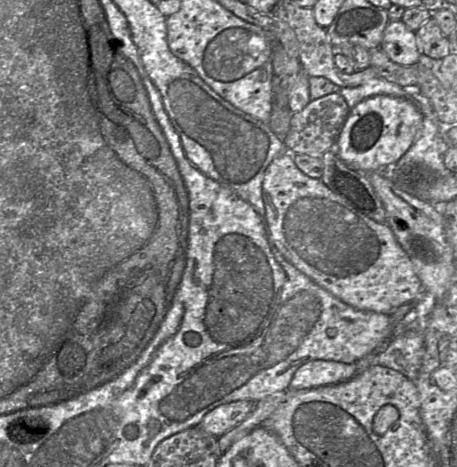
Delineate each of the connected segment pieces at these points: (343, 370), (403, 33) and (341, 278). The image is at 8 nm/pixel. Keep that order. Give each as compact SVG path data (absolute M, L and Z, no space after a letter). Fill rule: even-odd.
M312 360L301 365L293 375L289 390L311 389L346 382L357 374L355 363Z
M401 20L389 21L384 29L380 47L393 62L402 66L417 66L421 56L415 32Z
M294 155L276 157L265 170L262 196L271 239L300 272L344 303L361 310L390 315L402 305L424 294L414 266L386 223L378 223L332 192L320 179L305 175L295 164Z

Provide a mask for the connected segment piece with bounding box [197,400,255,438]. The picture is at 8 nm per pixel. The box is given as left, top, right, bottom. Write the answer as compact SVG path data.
M238 400L220 405L208 412L199 425L201 431L219 438L242 423L251 413L255 402Z

